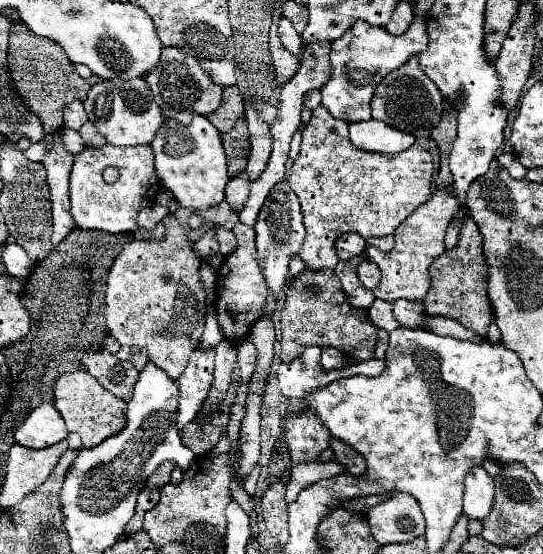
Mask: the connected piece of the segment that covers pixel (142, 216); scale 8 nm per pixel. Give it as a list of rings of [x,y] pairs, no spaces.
[[[156,203],[152,207],[142,209],[138,213],[138,219],[136,221],[138,221],[138,227],[142,227],[142,229],[154,229],[162,221],[162,217],[166,217],[166,215],[168,215],[168,209]]]

